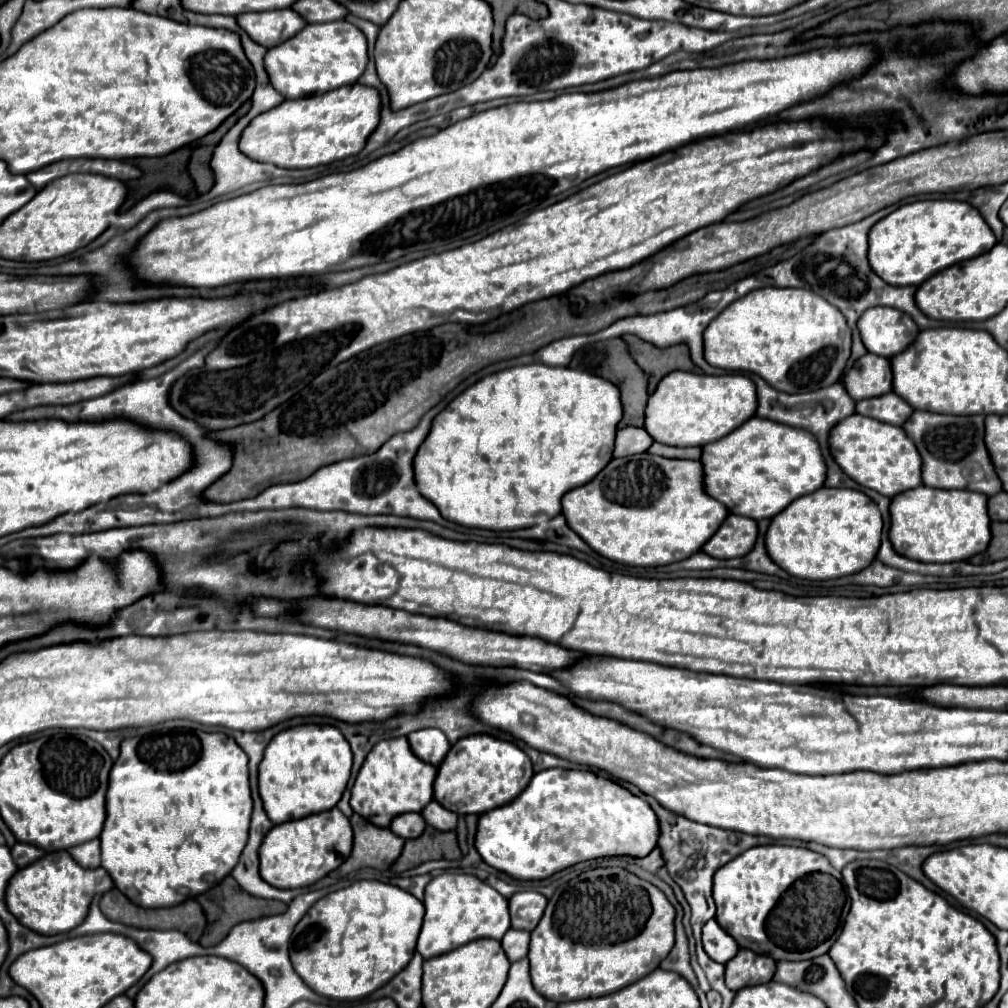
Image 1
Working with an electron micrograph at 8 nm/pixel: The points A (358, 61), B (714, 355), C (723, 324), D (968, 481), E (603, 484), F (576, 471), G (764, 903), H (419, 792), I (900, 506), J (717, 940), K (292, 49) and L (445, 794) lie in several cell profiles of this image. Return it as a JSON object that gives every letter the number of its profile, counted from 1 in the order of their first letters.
{"A":1,"B":2,"C":2,"D":3,"E":4,"F":5,"G":6,"H":7,"I":8,"J":9,"K":1,"L":10}

